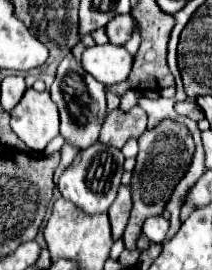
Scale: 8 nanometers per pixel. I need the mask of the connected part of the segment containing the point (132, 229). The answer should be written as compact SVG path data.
M163 121L153 129L147 129L139 137L139 155L137 155L137 165L133 169L133 179L131 179L131 193L133 193L133 209L131 209L131 219L123 235L125 249L137 249L137 239L143 233L143 223L149 217L161 215L165 211L165 205L175 189L175 185L183 179L187 173L191 159L195 153L195 143L189 131L175 123L175 121Z

